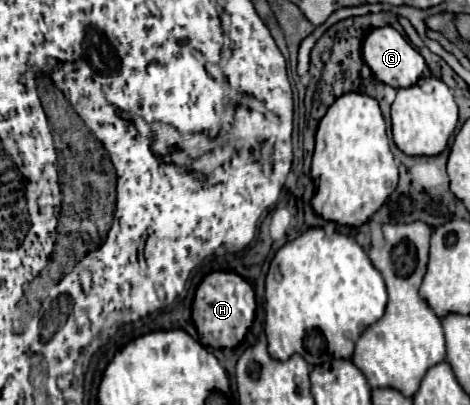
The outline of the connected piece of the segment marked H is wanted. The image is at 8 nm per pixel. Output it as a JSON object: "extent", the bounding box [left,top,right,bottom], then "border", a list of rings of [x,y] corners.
{"extent":[192,271,254,349],"border":[[[216,271],[206,275],[196,287],[196,295],[192,301],[192,321],[198,329],[198,341],[214,349],[238,345],[252,325],[254,309],[254,289],[244,277],[232,271]]]}

